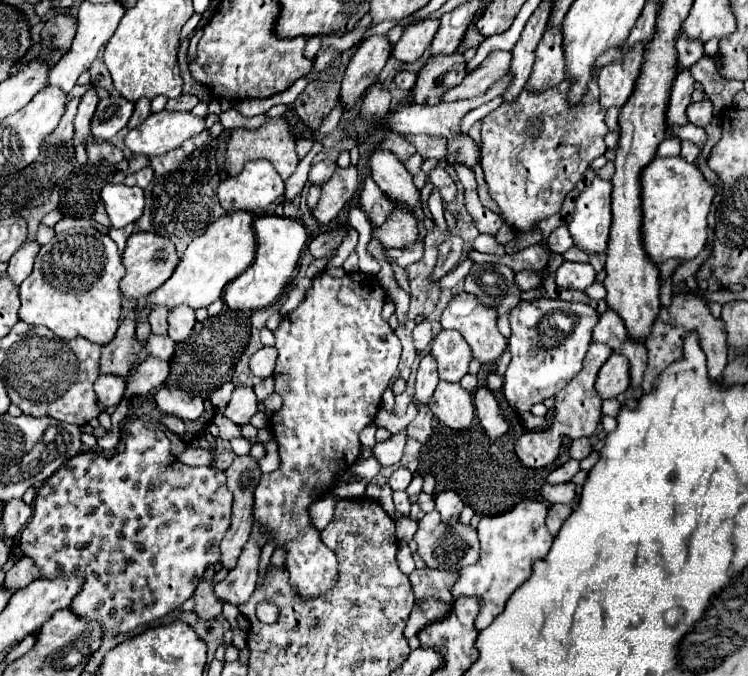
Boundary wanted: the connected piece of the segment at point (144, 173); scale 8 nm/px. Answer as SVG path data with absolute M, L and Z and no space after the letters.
M147 166L147 168L143 168L143 170L135 172L135 174L127 174L127 178L123 182L127 186L141 186L141 188L145 188L151 182L151 178L153 178L153 168Z

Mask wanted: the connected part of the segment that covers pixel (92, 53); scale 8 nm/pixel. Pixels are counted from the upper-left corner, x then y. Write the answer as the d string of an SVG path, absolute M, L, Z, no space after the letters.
M83 2L83 4L79 6L79 16L77 16L79 26L77 26L75 40L73 40L73 44L71 44L71 50L69 50L69 52L57 62L57 66L51 70L51 74L49 74L49 84L51 84L51 86L59 86L59 88L63 88L65 94L69 94L71 88L75 86L79 74L81 74L83 70L87 70L87 68L91 66L91 62L97 58L99 48L103 48L103 46L109 42L109 38L113 36L113 32L115 32L115 28L117 28L119 20L123 18L123 14L125 14L125 8L119 6L117 2L111 2L111 4L91 4L91 2Z

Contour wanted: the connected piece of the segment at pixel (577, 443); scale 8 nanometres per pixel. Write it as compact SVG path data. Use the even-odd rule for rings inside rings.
M581 438L581 440L571 440L571 446L569 446L569 454L571 458L575 460L583 460L587 458L591 452L591 444L587 438Z

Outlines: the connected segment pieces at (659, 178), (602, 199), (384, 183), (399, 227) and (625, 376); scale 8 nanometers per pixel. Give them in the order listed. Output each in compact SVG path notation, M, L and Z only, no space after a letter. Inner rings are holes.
M667 156L667 158L655 158L641 176L643 182L643 244L649 254L649 258L657 264L661 264L667 258L679 258L681 262L693 260L707 242L707 214L713 202L713 196L717 194L717 186L709 182L703 172L697 168L697 164L691 164L683 160L681 156Z
M595 178L577 198L569 232L575 246L589 252L605 252L611 228L611 182Z
M375 148L369 156L371 178L375 184L389 196L393 196L403 206L419 206L419 192L413 184L413 176L405 170L405 166L397 160L397 156L389 150Z
M393 208L387 220L373 228L372 237L376 238L385 248L403 248L417 238L417 220L405 208Z
M613 352L611 358L601 366L595 388L597 388L599 396L605 400L605 398L615 398L617 394L625 392L629 382L631 382L629 360L623 354Z

